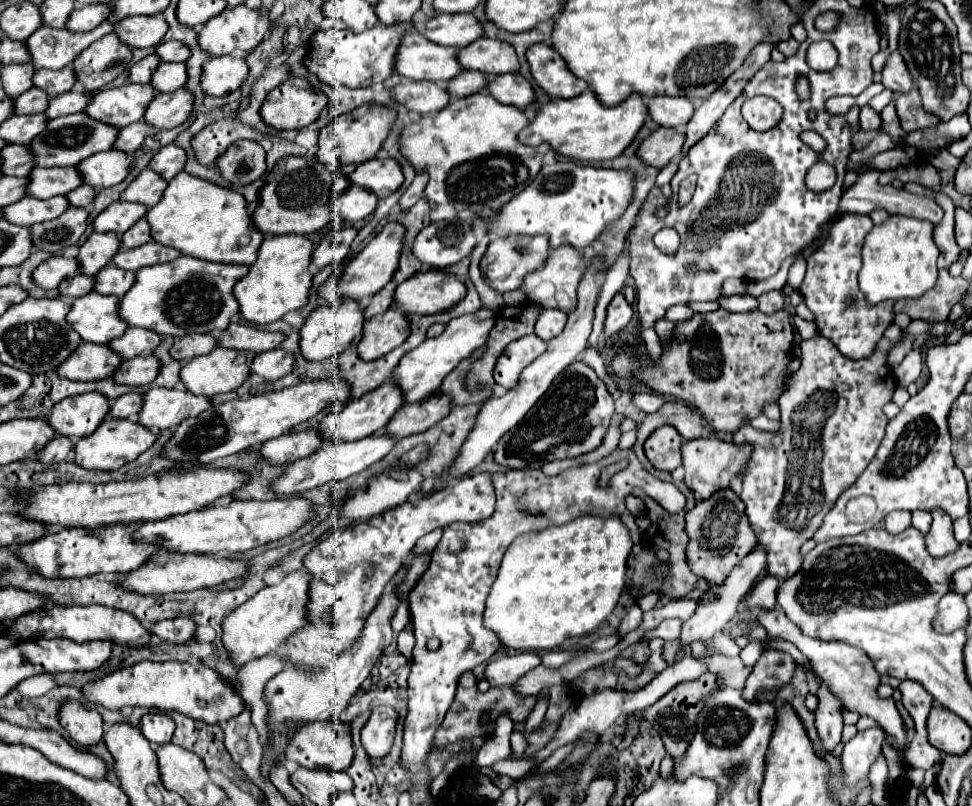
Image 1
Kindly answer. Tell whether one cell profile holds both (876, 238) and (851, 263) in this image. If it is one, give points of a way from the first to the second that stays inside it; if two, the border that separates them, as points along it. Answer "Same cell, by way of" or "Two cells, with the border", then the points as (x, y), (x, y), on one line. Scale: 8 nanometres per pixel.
Two cells, with the border (875, 225), (864, 238), (862, 268), (860, 268), (858, 276), (859, 287), (867, 303), (871, 305), (888, 300), (895, 301)

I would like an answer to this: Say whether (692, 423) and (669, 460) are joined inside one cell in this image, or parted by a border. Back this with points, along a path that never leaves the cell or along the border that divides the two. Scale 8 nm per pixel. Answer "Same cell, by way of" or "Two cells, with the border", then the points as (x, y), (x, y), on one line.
Two cells, with the border (651, 464), (648, 458), (646, 458), (644, 444), (650, 437), (650, 434), (653, 434), (658, 428), (665, 425), (677, 428), (684, 442)

